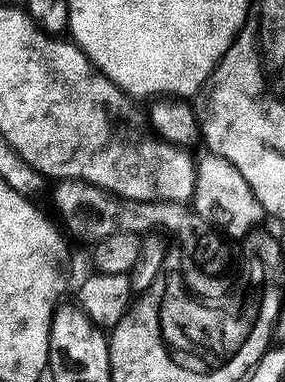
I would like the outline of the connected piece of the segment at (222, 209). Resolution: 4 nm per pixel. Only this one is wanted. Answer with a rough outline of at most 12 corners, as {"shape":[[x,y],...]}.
{"shape":[[210,151],[195,162],[193,212],[228,238],[265,220],[241,171]]}

